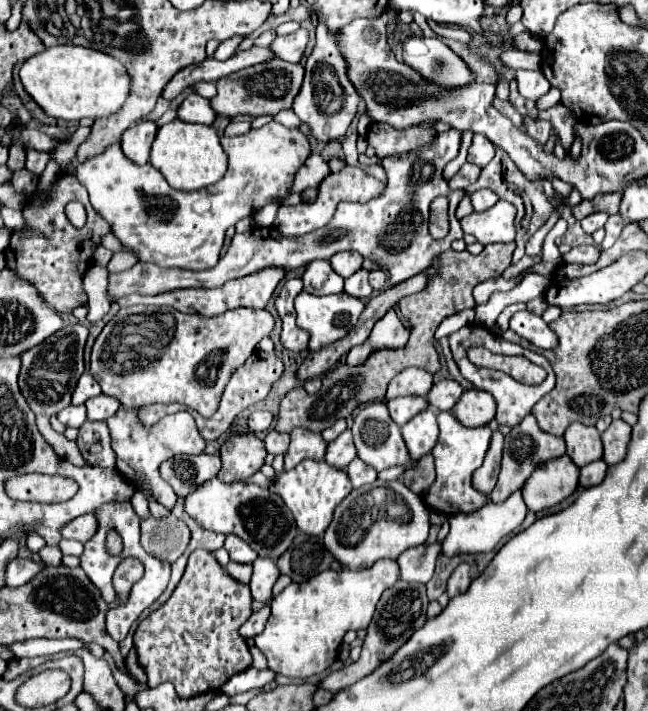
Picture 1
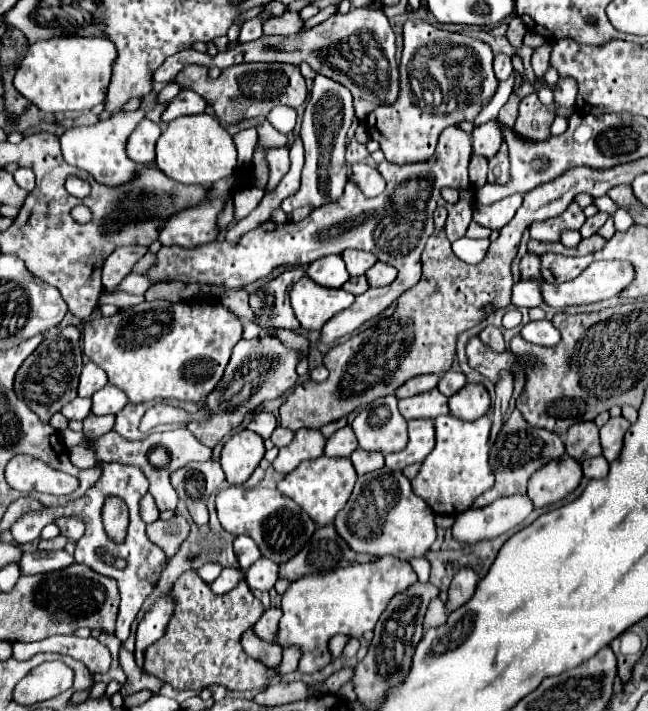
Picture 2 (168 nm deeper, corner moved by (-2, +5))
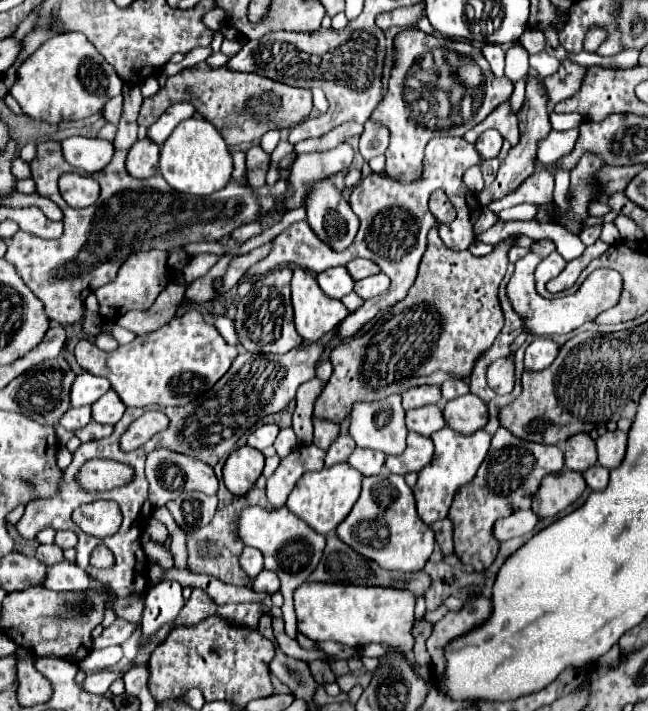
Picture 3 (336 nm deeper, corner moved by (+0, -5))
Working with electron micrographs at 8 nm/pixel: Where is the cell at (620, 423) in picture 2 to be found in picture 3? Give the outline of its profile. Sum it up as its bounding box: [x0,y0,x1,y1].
[597,429,627,469]

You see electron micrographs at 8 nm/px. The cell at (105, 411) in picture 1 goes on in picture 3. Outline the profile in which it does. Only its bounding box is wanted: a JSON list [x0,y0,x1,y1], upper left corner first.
[93,389,125,425]

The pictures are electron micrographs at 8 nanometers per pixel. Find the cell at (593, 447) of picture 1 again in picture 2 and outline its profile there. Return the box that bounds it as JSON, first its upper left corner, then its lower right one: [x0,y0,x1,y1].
[565,421,601,461]

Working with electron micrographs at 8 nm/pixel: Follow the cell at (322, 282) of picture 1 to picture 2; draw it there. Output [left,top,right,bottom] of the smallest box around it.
[307,255,349,287]

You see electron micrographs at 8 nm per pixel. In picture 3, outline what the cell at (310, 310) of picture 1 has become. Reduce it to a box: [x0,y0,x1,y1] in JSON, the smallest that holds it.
[291,267,349,343]

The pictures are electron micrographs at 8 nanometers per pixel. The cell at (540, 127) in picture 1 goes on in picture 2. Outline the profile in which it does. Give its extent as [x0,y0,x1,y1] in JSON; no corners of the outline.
[513,93,555,141]

